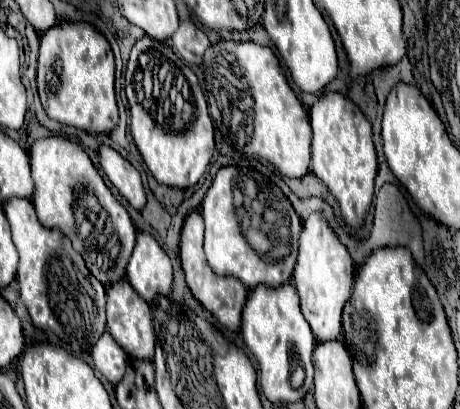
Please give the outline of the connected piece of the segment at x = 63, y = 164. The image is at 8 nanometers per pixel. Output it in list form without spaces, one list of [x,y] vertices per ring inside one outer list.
[[[49,136],[33,142],[29,158],[35,182],[31,202],[37,210],[39,222],[45,228],[59,228],[69,236],[73,248],[85,258],[87,268],[103,282],[103,286],[121,280],[135,244],[135,226],[127,210],[103,182],[85,150],[77,142],[69,142],[61,136]]]

